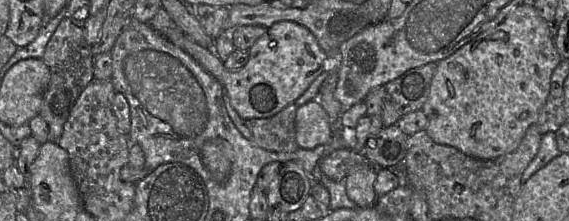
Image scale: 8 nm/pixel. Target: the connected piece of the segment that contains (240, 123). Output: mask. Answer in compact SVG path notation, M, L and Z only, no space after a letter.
M223 87L223 102L238 131L255 145L274 152L294 152L299 146L295 139L295 118L298 106L293 102L269 118L244 119L231 106Z

